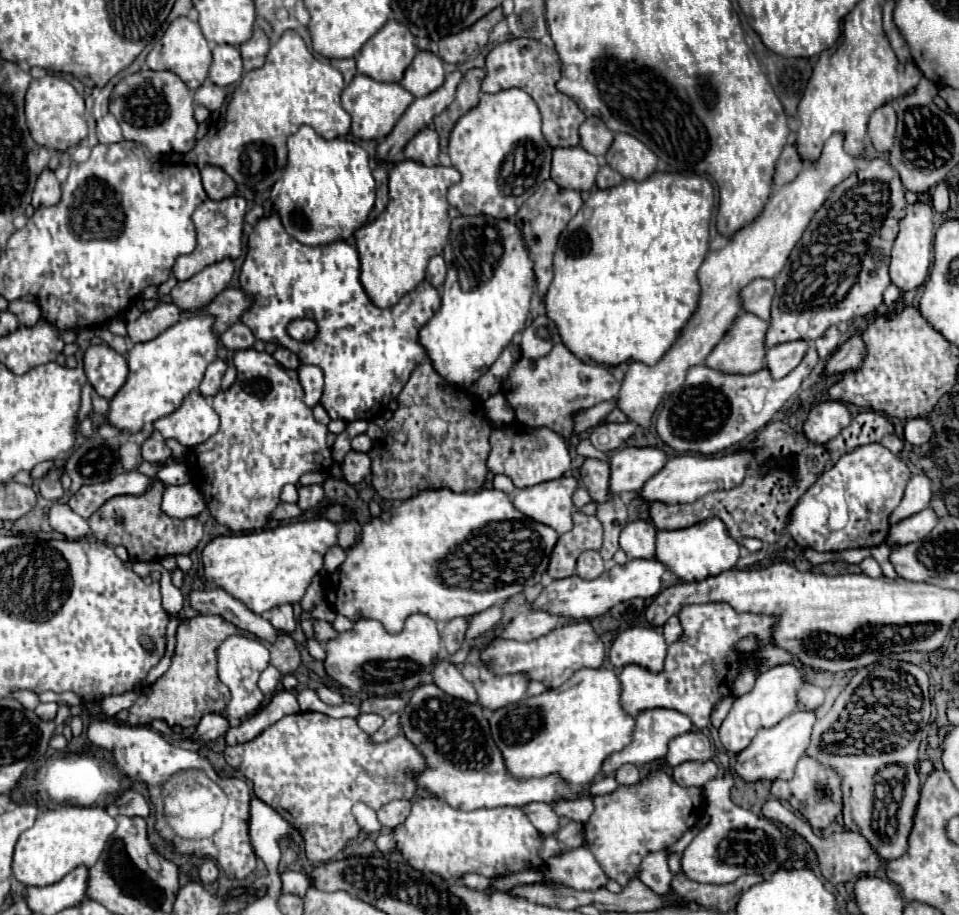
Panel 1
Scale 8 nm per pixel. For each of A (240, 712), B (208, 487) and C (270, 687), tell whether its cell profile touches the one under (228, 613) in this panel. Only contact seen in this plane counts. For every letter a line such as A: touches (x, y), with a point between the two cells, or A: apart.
A: touches (254, 637)
B: apart
C: apart

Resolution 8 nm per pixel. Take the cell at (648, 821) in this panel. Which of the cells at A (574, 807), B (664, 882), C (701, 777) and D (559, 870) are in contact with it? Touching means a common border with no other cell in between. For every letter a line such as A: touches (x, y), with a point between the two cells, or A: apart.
A: touches (592, 811)
B: touches (646, 855)
C: touches (680, 785)
D: touches (597, 861)

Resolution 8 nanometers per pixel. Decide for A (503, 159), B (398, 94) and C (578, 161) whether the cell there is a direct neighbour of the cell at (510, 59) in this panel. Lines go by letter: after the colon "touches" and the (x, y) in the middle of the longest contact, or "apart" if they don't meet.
A: touches (534, 102)
B: apart
C: touches (566, 146)

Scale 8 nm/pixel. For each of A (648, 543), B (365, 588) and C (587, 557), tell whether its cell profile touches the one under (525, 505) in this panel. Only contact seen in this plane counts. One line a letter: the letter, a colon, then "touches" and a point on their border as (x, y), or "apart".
A: apart
B: touches (532, 517)
C: apart

